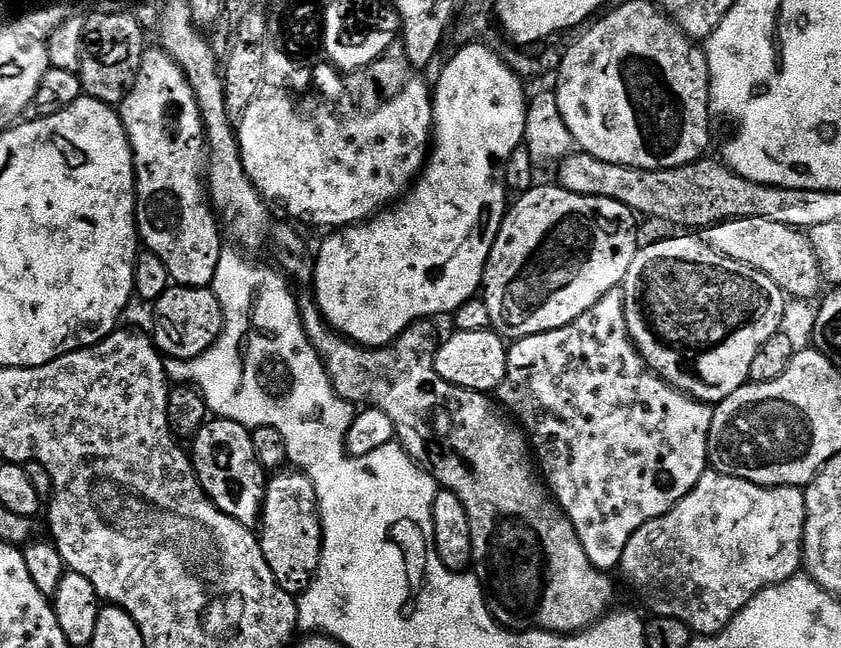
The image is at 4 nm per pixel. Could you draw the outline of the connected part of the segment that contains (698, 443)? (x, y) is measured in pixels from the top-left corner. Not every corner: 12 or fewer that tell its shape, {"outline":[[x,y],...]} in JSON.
{"outline":[[536,340],[522,422],[590,562],[709,475],[709,405]]}

